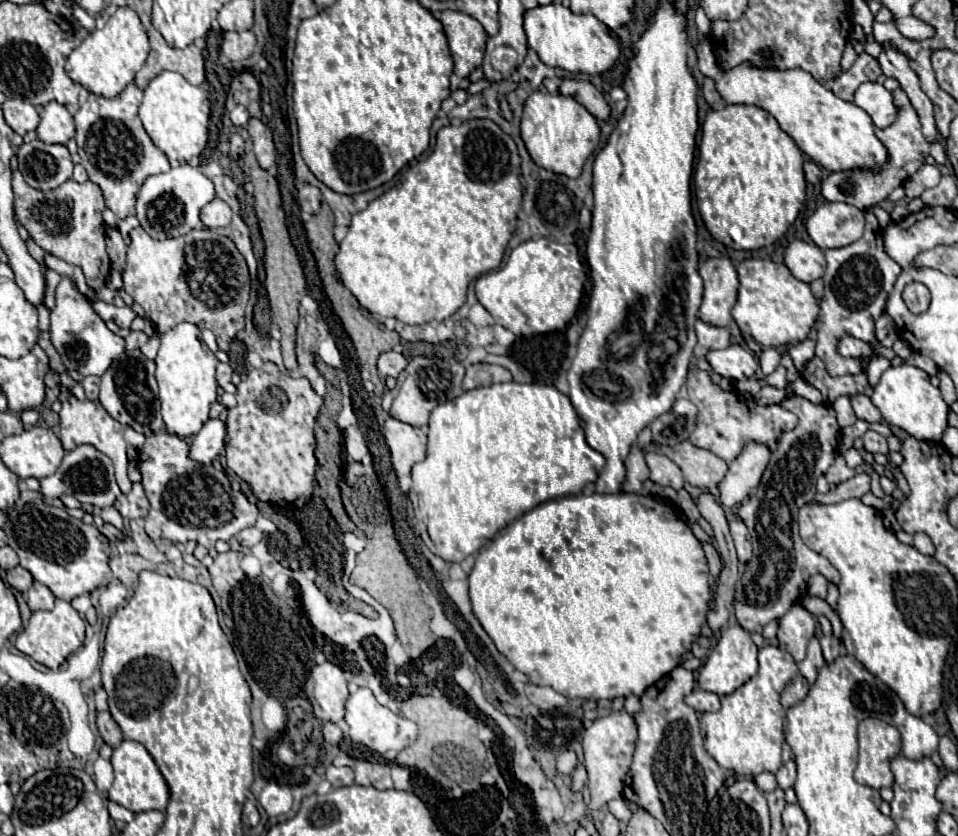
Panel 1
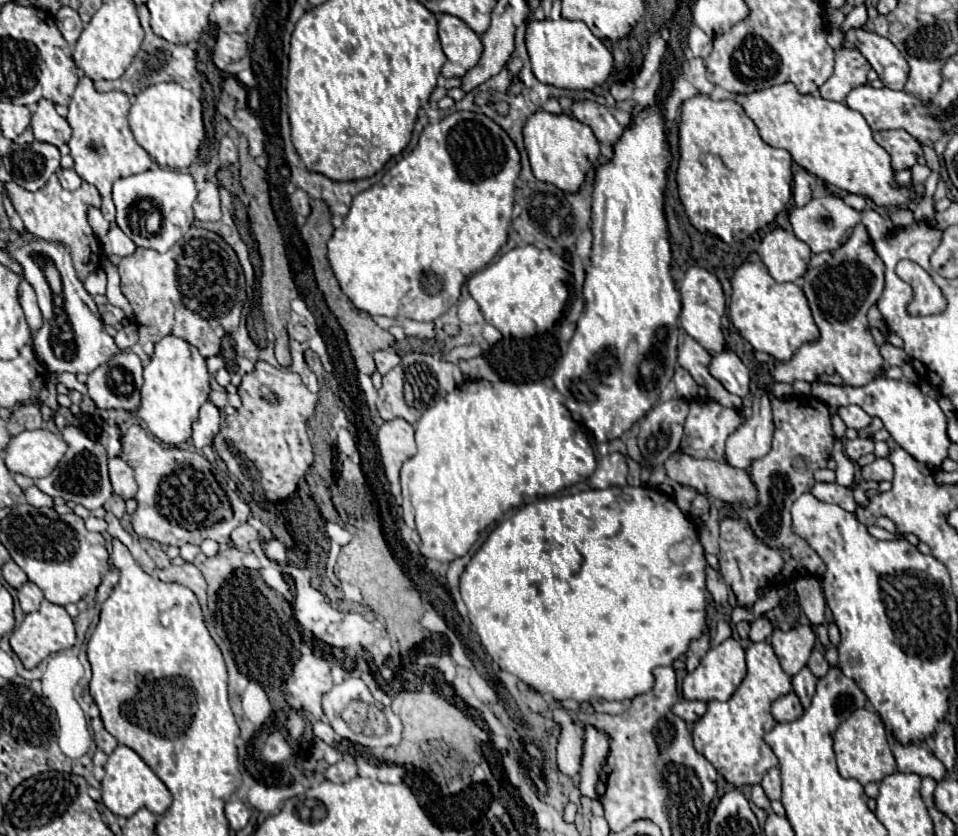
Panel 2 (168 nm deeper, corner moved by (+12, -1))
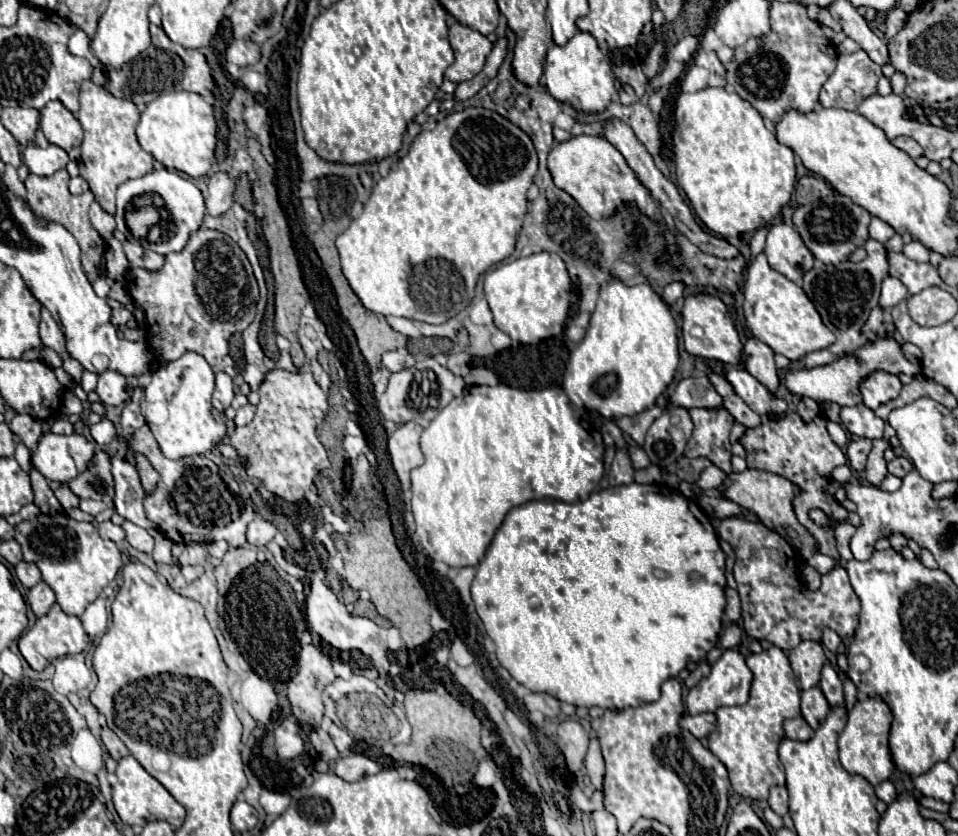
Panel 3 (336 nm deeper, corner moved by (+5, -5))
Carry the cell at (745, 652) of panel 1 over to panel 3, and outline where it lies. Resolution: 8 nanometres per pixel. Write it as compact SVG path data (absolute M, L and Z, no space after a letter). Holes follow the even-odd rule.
M726 649L722 657L712 665L710 675L690 689L686 697L686 709L690 715L698 715L698 713L714 713L722 705L744 705L750 695L750 683L752 683L752 671L748 669L742 653L736 649Z

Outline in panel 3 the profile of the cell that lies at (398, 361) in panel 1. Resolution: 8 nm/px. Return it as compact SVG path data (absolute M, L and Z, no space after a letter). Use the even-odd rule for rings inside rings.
M396 349L396 351L386 351L382 355L382 363L394 373L394 371L402 371L406 367L412 367L416 363L416 359L406 349Z

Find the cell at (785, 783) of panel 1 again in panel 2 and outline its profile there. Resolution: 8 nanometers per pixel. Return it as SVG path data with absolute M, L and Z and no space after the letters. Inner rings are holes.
M773 767L765 773L765 777L761 781L761 787L765 789L765 793L771 801L781 799L781 773L779 773L779 767Z

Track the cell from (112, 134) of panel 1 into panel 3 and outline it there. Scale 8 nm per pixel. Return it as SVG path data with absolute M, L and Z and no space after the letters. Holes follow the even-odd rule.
M90 79L80 87L80 111L78 121L84 129L84 143L82 143L82 157L80 177L90 185L90 191L96 195L96 201L104 211L114 215L114 193L120 183L128 179L142 177L152 171L154 157L146 153L140 143L136 141L136 125L140 119L140 111L130 99L118 99L110 95L104 87L94 85Z

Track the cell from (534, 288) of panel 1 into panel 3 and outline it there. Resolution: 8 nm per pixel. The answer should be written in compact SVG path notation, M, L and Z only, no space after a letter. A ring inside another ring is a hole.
M546 251L502 263L484 277L484 295L496 327L522 345L532 345L564 331L570 294L571 280L564 261L556 253Z

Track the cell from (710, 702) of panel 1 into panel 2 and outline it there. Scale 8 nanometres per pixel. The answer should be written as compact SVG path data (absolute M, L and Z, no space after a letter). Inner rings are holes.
M681 699L679 703L673 705L673 713L679 715L679 717L681 717L683 721L687 721L687 723L695 723L705 711L707 711L707 703L705 703L705 701Z

